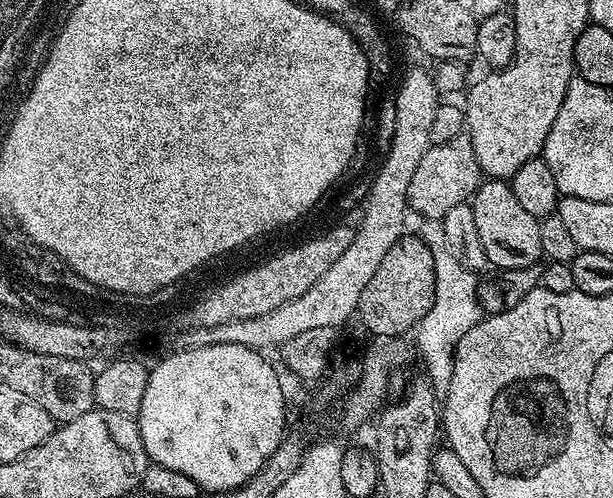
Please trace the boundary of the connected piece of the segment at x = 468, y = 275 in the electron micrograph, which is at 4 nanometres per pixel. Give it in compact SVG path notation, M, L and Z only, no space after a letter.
M429 219L419 229L419 236L427 243L431 255L435 259L435 303L431 303L431 311L416 326L417 349L425 360L424 372L433 382L434 390L444 395L451 383L451 371L453 370L453 350L457 348L459 339L471 331L483 316L481 304L477 301L478 274L469 269L464 269L453 256L449 254L447 247L447 235L443 232L440 220Z

